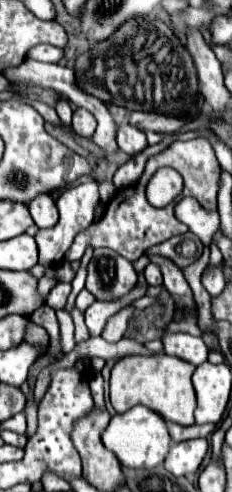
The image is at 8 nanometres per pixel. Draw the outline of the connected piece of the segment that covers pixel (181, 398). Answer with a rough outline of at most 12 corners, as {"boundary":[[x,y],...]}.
{"boundary":[[175,356],[115,362],[115,412],[141,404],[191,426],[195,366]]}

